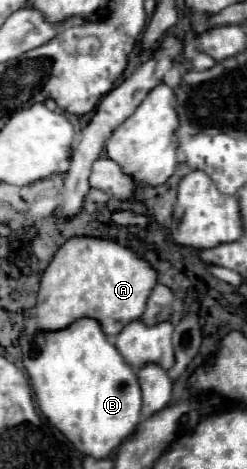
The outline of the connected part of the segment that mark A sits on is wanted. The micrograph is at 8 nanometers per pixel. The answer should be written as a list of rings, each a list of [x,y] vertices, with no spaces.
[[[71,237],[57,249],[41,277],[35,323],[43,331],[57,331],[79,317],[93,317],[107,335],[117,335],[127,323],[143,315],[157,275],[153,265],[131,247],[101,237]]]

